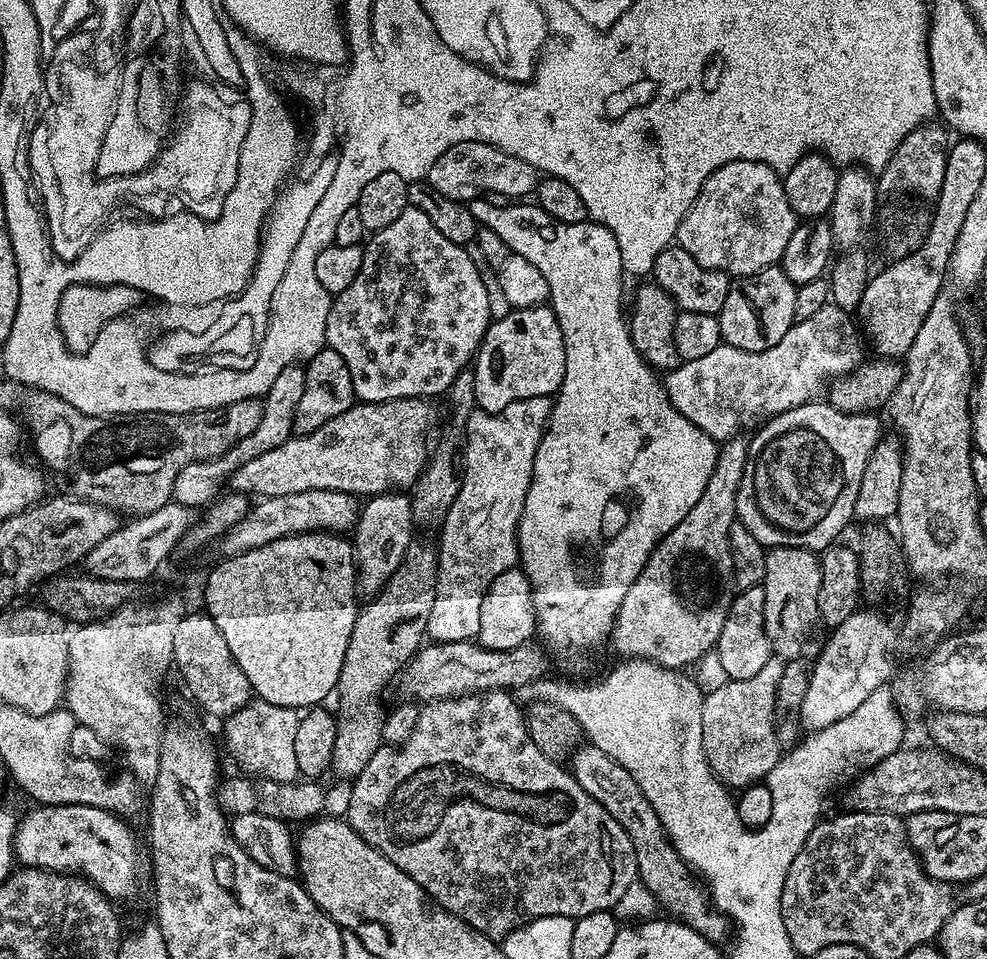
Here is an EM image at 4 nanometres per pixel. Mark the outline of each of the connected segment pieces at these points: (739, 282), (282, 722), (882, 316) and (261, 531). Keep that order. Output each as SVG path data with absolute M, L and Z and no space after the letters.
M779 266L764 268L749 276L735 277L728 285L726 302L718 317L721 341L747 352L770 350L784 330L797 321L794 314L797 287L790 282L790 278L786 278L783 268Z
M253 698L234 714L223 717L224 744L228 752L252 778L263 778L279 784L290 783L300 776L294 755L294 737L300 716L297 709L274 706L270 702Z
M932 224L918 250L900 260L892 260L889 268L869 279L858 309L858 324L877 357L907 357L914 338L918 338L918 329L926 322L926 314L930 314L930 306L934 306L934 298L938 298L940 289L945 287L951 257L951 241L942 242L939 230Z
M306 490L302 494L266 496L253 503L237 524L218 541L220 556L240 556L258 546L266 546L278 538L296 536L300 532L334 532L344 534L355 529L361 505L351 492L338 490Z

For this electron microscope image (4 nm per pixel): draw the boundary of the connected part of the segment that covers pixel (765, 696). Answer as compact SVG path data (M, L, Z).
M769 658L766 666L750 678L729 680L726 686L707 693L702 706L702 746L712 768L712 773L732 790L743 790L763 781L774 770L782 755L780 740L776 737L776 692L781 691L780 683L785 661Z

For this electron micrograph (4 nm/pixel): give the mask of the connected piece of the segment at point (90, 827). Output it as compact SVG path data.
M58 805L33 807L33 811L17 823L13 840L15 859L24 866L55 872L81 874L103 895L116 904L136 899L151 881L151 857L140 848L121 817L92 805Z

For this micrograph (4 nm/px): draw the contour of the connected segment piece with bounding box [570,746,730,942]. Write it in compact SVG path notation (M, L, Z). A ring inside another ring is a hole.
M580 746L571 753L570 771L578 786L586 790L597 800L601 808L611 814L630 834L630 842L634 842L636 855L636 870L639 883L644 884L656 895L657 905L665 908L669 917L688 924L698 934L708 940L720 942L724 935L729 935L730 921L727 916L721 916L716 911L707 891L699 883L691 880L690 869L684 860L673 850L668 841L668 835L660 824L658 814L646 802L638 782L614 758L610 758L602 750L591 746Z

